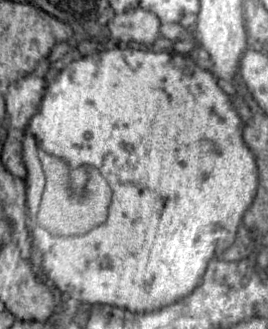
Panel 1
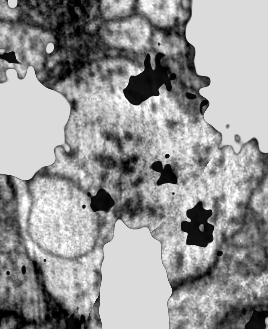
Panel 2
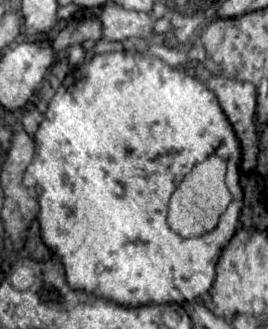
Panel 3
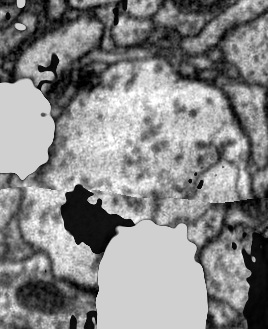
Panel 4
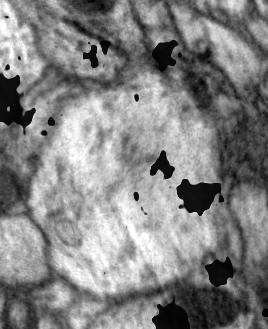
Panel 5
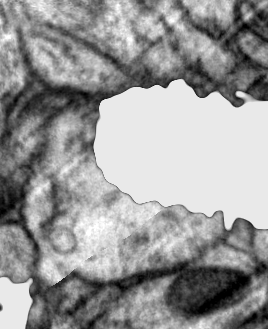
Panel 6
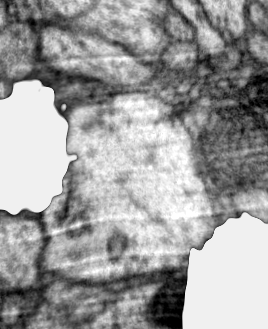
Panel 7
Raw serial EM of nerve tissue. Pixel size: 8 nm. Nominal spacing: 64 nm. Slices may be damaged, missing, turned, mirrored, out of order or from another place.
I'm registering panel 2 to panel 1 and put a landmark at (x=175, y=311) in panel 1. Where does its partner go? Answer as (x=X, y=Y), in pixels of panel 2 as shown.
(x=190, y=295)

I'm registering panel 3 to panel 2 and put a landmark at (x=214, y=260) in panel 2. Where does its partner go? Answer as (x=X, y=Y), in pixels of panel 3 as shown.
(x=63, y=277)

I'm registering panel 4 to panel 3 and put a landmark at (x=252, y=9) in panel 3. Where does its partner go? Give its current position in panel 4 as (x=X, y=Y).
(x=267, y=9)

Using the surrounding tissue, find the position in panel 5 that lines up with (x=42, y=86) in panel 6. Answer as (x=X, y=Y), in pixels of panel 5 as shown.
(x=58, y=77)

